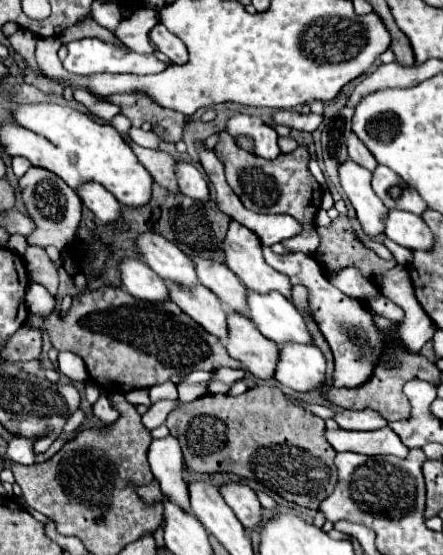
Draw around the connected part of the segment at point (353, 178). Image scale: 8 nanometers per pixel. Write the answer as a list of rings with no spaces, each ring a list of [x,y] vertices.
[[[349,160],[339,166],[339,176],[343,190],[357,212],[363,234],[367,234],[369,238],[377,238],[379,234],[383,234],[385,214],[389,210],[371,188],[371,172]]]

